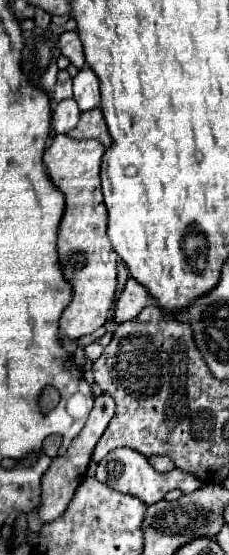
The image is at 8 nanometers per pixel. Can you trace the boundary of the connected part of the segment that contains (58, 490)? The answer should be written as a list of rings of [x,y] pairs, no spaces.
[[[107,394],[97,396],[97,398],[95,398],[95,406],[93,406],[93,410],[91,410],[91,414],[89,414],[89,418],[87,418],[87,424],[83,426],[81,434],[71,442],[71,446],[67,448],[67,452],[65,452],[63,456],[57,456],[57,458],[53,460],[51,468],[45,472],[45,476],[43,476],[43,480],[41,480],[41,502],[39,502],[39,506],[37,506],[37,514],[39,514],[39,518],[41,518],[41,522],[45,522],[45,524],[47,524],[47,522],[53,522],[55,518],[59,518],[59,516],[65,512],[65,508],[67,508],[67,504],[71,502],[71,498],[73,498],[73,494],[75,494],[79,482],[83,482],[83,476],[85,476],[87,466],[89,466],[89,462],[91,462],[93,448],[95,448],[95,444],[99,442],[101,434],[105,432],[109,420],[113,418],[113,410],[115,410],[113,398],[109,398]]]

